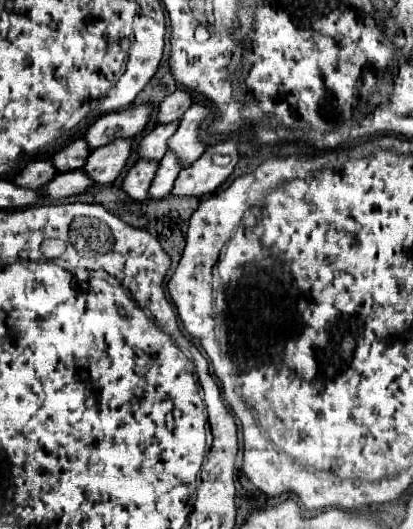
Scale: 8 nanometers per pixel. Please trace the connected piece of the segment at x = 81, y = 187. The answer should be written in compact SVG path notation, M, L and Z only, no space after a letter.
M73 170L73 172L57 174L57 180L51 180L49 184L45 184L41 192L45 192L45 200L63 200L69 196L83 194L93 184L95 182L89 176L85 176L85 172Z

